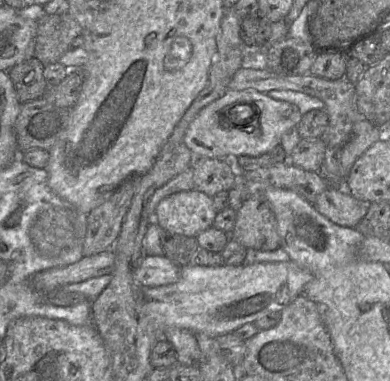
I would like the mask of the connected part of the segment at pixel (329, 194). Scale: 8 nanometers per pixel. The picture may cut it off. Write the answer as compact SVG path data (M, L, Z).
M328 188L317 196L315 209L336 225L358 227L368 212L368 204L354 198L346 189Z

